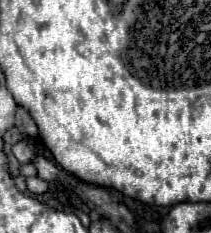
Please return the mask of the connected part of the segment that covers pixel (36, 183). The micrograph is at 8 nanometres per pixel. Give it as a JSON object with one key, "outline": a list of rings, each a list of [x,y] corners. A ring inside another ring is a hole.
{"outline":[[[38,176],[26,179],[26,185],[29,192],[36,195],[43,195],[50,191],[51,185]]]}

